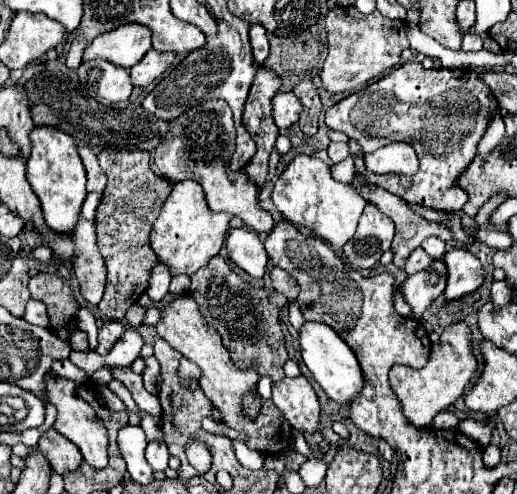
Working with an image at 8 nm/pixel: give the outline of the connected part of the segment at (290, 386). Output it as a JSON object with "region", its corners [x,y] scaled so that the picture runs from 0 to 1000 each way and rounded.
{"region":[[[578,759],[571,767],[544,767],[528,775],[528,816],[544,828],[559,860],[578,877],[617,872],[617,812],[594,771]]]}

